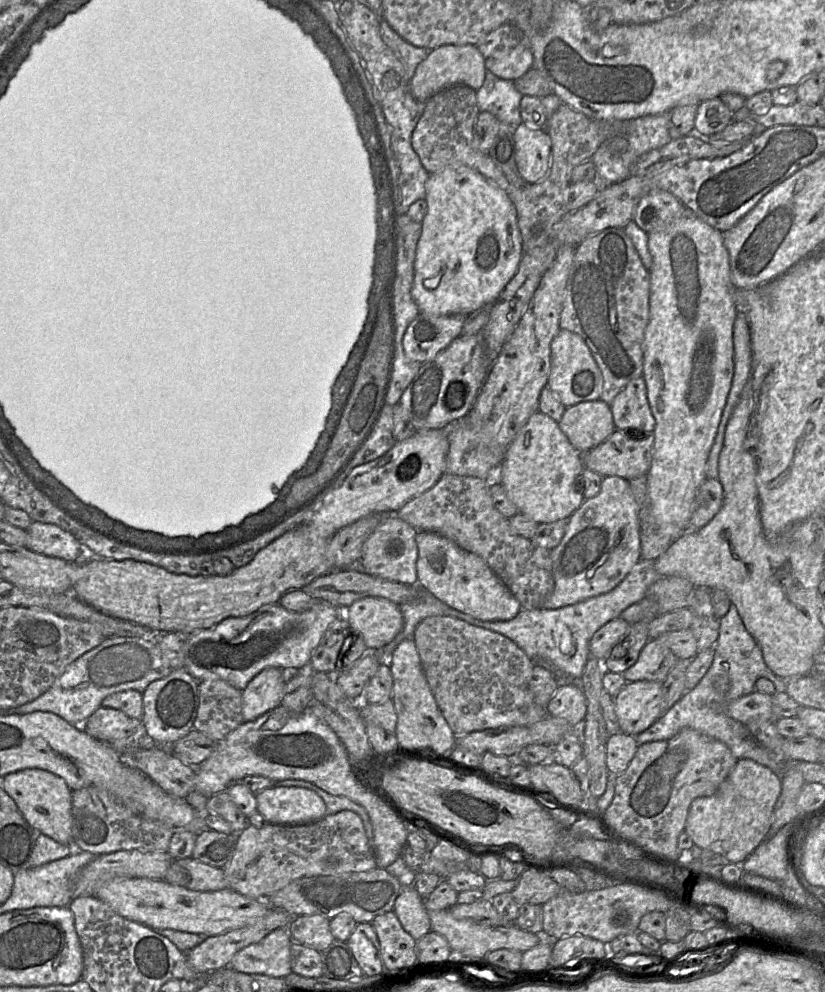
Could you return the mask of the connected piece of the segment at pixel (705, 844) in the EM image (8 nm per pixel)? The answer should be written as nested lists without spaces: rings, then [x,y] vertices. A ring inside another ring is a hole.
[[[738,759],[714,794],[694,799],[684,832],[702,850],[722,855],[728,862],[742,862],[769,836],[774,805],[781,791],[781,778],[770,768],[751,759]]]

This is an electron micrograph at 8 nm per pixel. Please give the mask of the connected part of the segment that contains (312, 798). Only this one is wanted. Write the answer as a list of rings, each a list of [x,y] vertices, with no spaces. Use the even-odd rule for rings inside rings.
[[[272,787],[256,794],[257,811],[268,824],[303,825],[326,816],[326,805],[315,792],[301,787]]]

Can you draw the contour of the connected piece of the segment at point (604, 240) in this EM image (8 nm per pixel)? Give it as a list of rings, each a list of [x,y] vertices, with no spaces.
[[[622,228],[604,229],[577,245],[566,283],[559,327],[578,334],[589,347],[603,376],[600,399],[610,406],[631,380],[642,376],[649,294],[649,271]]]

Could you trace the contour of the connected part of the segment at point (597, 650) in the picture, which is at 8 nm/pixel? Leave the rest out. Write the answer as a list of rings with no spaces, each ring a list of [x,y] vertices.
[[[617,617],[599,628],[590,639],[589,657],[604,661],[611,649],[627,635],[630,626],[630,623]]]

